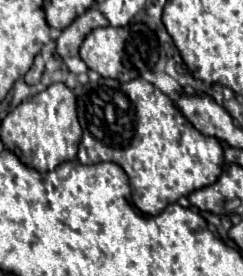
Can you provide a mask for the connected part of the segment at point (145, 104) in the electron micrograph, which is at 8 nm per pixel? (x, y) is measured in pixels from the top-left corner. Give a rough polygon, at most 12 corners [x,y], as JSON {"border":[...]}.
{"border":[[90,72],[82,164],[160,214],[222,174],[220,142],[142,78]]}

